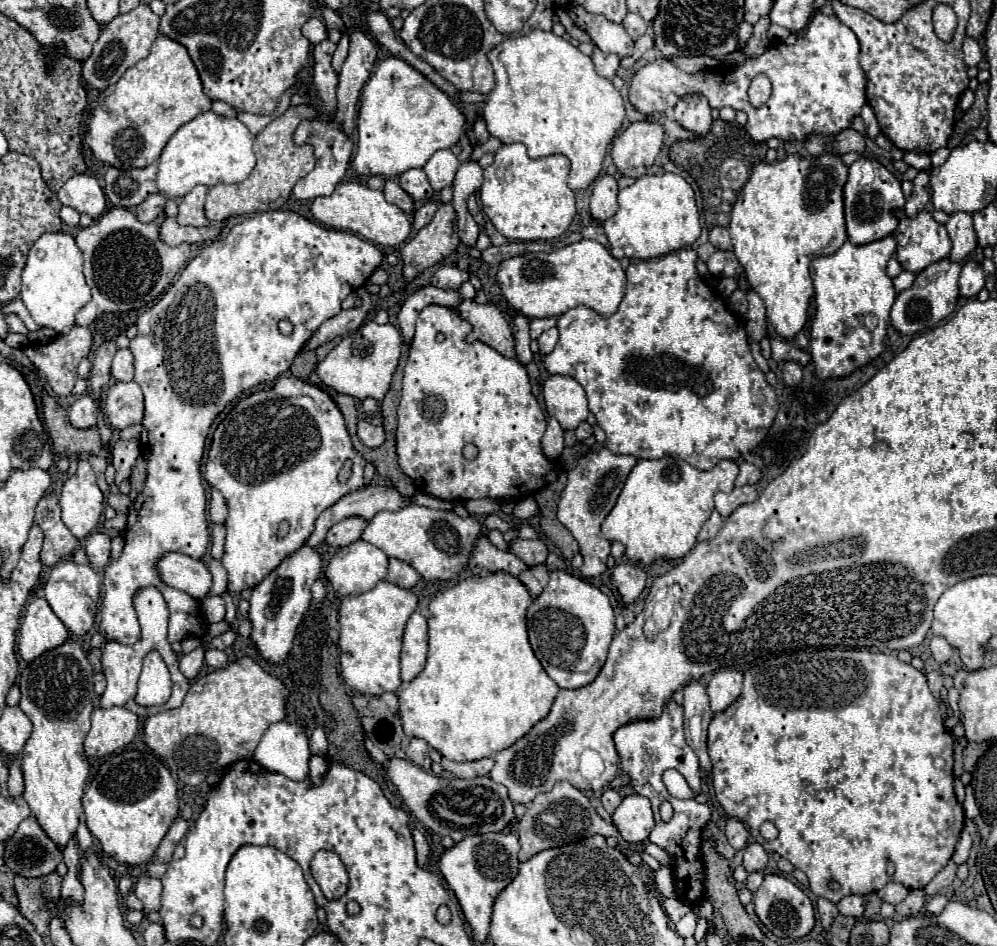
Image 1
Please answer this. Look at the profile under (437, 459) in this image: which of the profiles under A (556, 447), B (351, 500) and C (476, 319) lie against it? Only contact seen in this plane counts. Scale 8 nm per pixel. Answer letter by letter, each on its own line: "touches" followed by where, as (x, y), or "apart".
A: touches (541, 446)
B: touches (438, 497)
C: touches (479, 339)

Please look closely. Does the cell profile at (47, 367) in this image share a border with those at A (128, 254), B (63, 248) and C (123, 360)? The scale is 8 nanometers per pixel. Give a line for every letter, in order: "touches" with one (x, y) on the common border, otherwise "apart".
A: touches (80, 325)
B: touches (68, 331)
C: apart

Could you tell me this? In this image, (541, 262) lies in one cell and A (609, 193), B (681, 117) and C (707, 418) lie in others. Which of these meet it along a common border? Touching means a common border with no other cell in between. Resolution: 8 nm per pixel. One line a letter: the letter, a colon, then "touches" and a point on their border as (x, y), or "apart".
A: apart
B: apart
C: touches (596, 311)

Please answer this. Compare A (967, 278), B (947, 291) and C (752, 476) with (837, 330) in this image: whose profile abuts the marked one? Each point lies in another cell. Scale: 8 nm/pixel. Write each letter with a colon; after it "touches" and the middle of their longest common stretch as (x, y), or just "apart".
A: apart
B: touches (891, 308)
C: apart

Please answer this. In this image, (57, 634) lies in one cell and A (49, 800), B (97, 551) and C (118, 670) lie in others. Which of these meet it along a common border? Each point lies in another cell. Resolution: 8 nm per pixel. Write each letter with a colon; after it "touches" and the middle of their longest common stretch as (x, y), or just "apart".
A: touches (47, 650)
B: apart
C: apart

